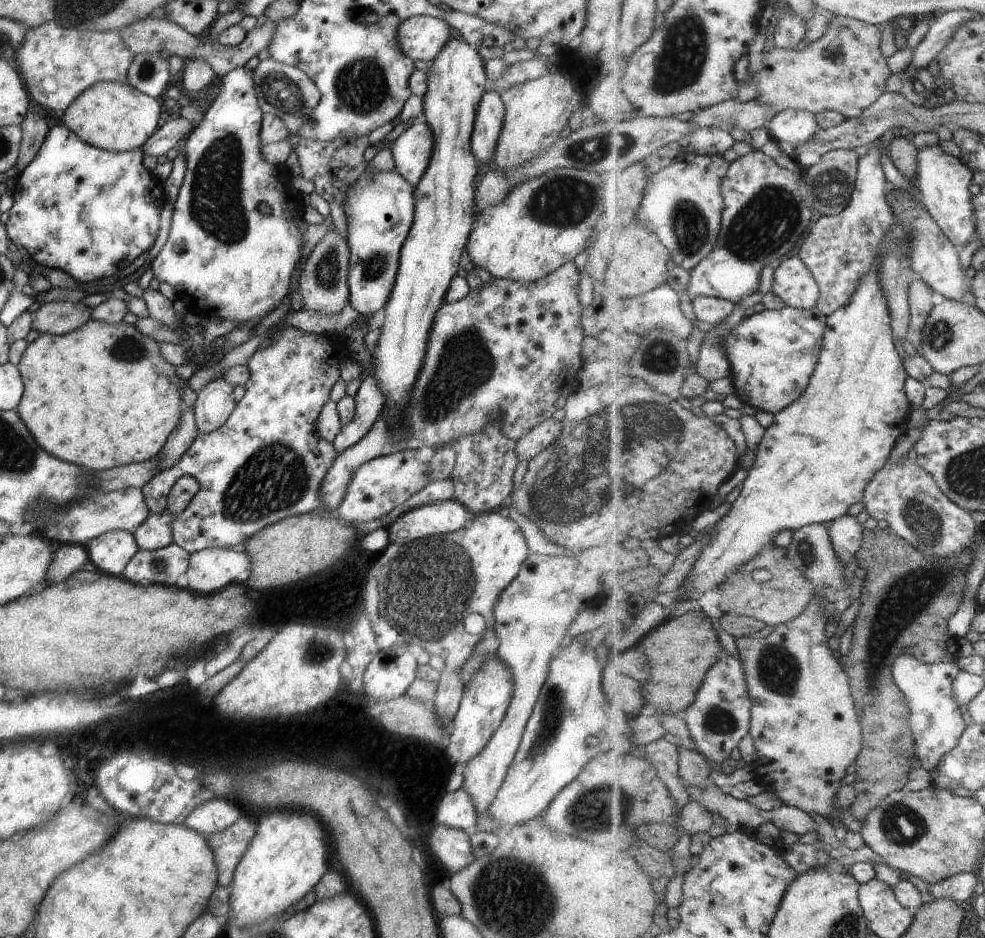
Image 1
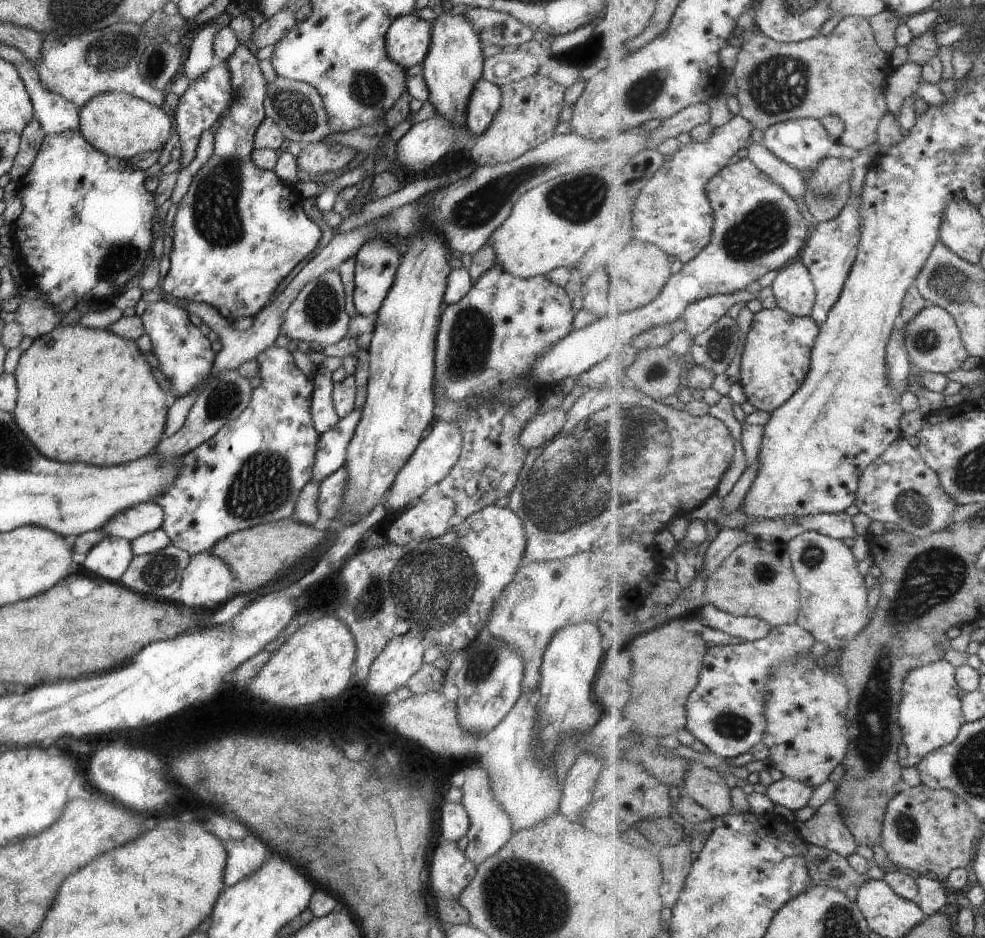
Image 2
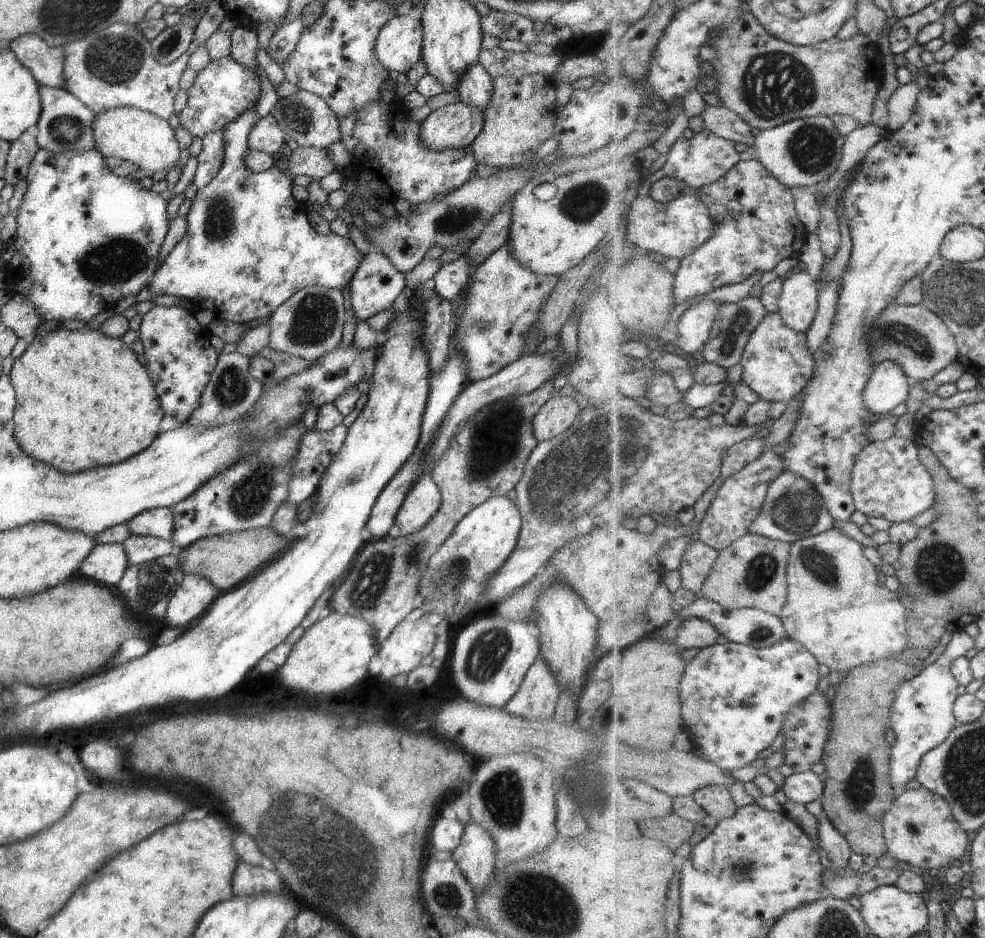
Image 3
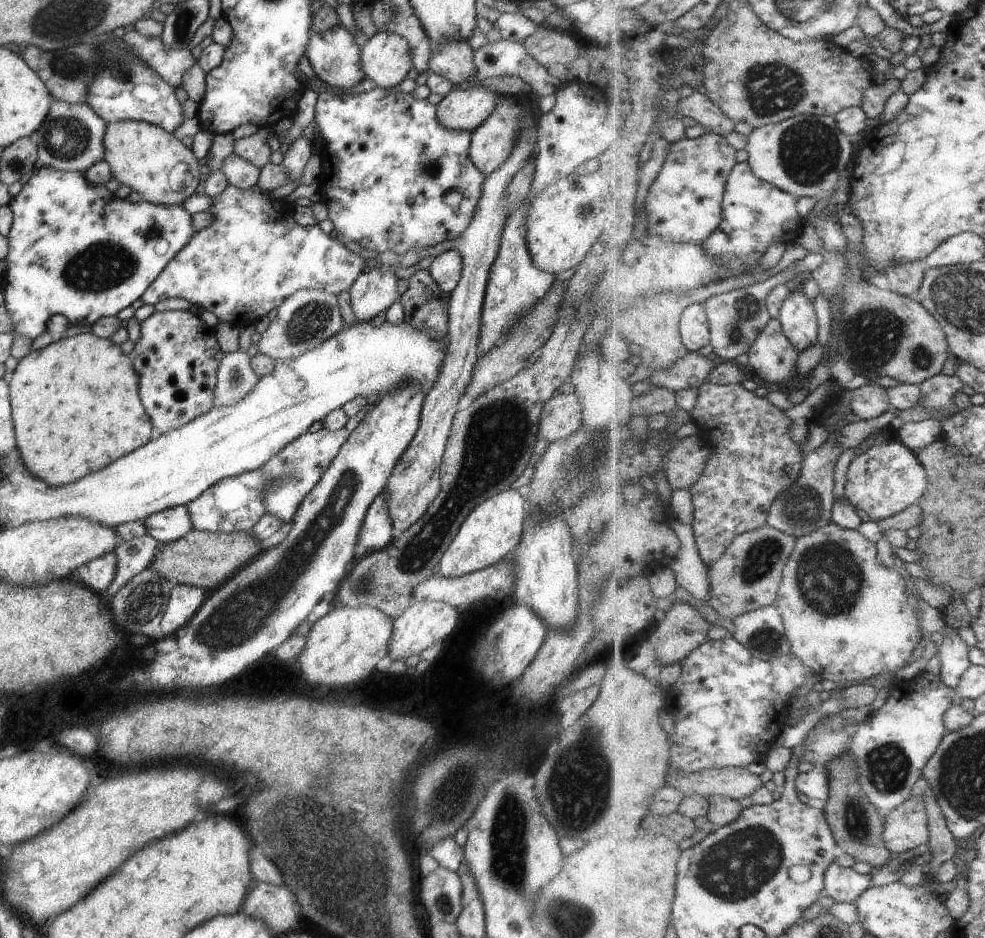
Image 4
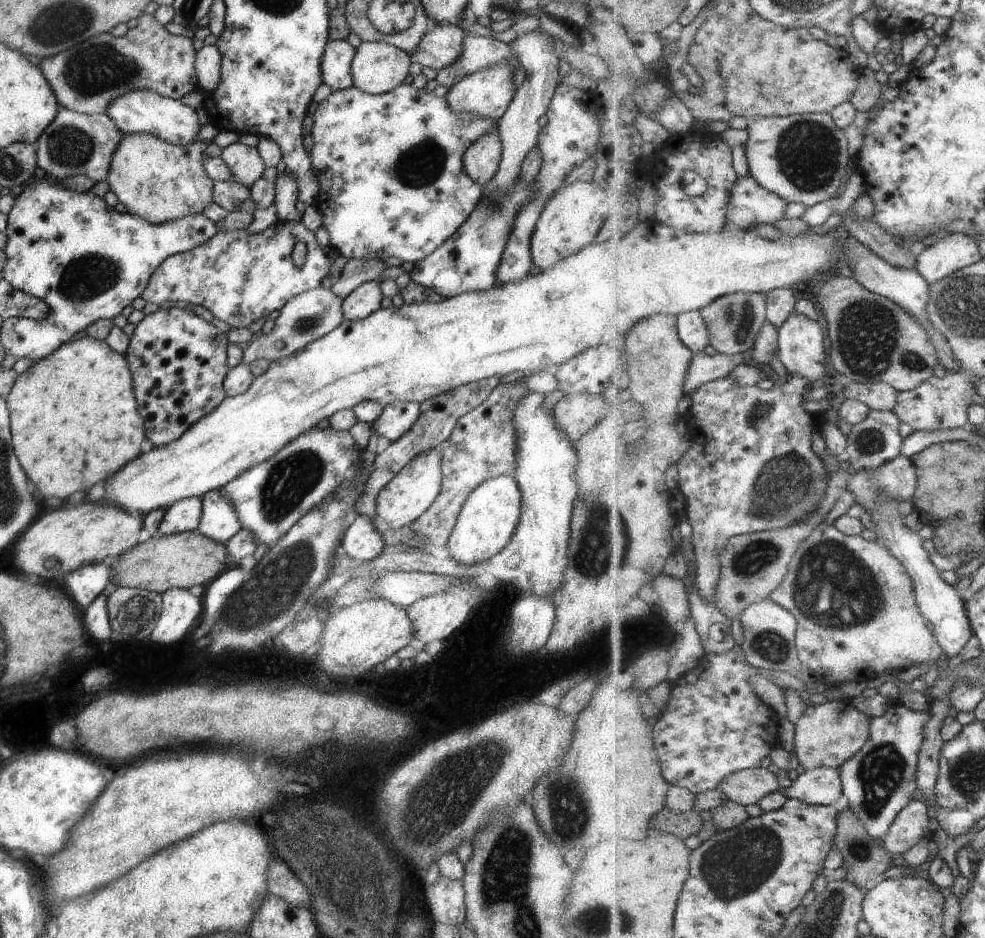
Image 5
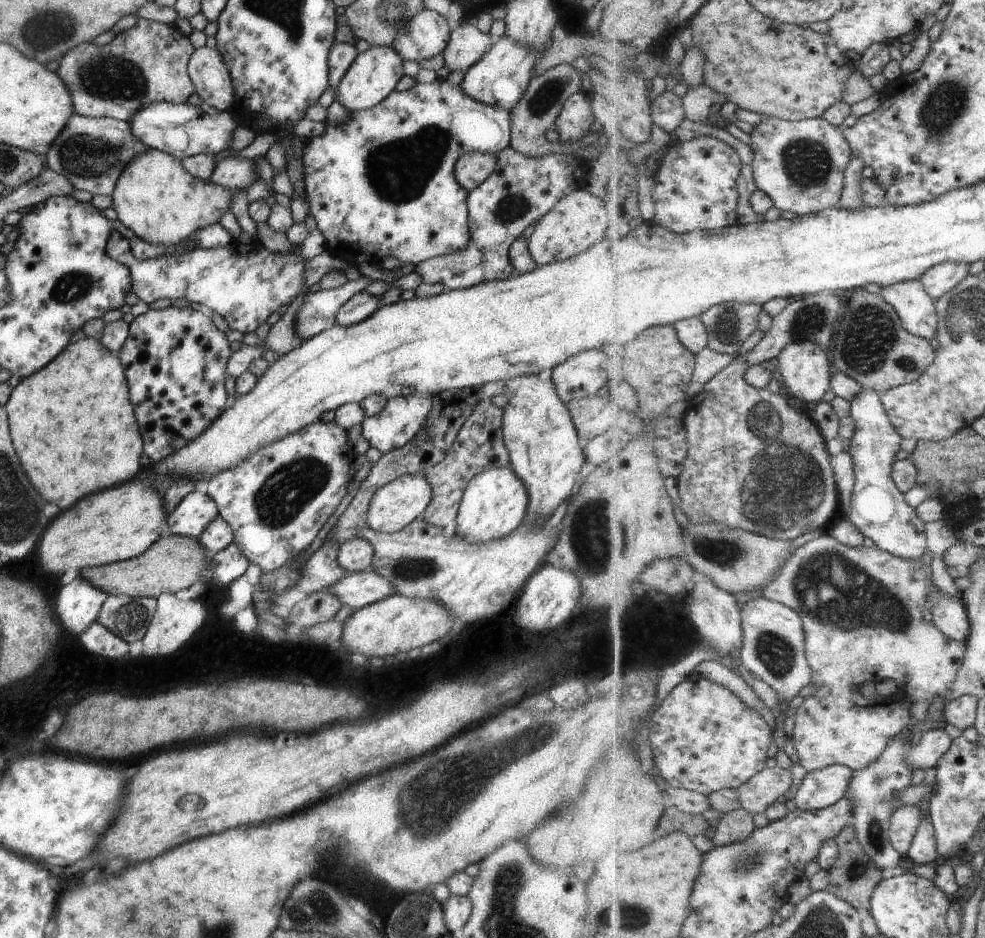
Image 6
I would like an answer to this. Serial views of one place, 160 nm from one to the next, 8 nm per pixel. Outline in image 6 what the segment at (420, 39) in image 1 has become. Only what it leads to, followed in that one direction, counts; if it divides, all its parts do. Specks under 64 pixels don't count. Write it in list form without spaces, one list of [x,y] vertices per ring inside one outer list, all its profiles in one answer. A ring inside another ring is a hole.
[[[370,46],[358,53],[335,88],[338,102],[351,112],[371,108],[393,91],[395,84],[403,76],[403,61],[391,46]]]

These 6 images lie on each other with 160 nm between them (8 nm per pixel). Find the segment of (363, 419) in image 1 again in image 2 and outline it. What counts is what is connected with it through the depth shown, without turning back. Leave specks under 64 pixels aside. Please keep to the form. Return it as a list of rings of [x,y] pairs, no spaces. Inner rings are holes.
[[[362,406],[353,407],[328,431],[319,435],[309,481],[321,482],[328,474],[344,464],[345,451],[361,418],[361,411]]]

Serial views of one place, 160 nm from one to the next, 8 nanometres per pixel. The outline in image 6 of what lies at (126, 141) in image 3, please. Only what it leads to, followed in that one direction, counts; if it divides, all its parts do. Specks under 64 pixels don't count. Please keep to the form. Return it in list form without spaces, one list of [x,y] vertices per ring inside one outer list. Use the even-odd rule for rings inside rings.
[[[148,148],[137,153],[121,169],[112,190],[111,206],[117,214],[116,219],[141,240],[172,245],[189,236],[190,232],[218,222],[236,192],[209,179],[191,176],[181,166],[180,159]]]

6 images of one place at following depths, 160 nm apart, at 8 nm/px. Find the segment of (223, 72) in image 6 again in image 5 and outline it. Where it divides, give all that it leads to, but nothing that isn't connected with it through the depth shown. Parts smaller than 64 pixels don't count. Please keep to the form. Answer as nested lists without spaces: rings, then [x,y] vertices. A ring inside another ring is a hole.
[[[203,45],[194,52],[194,69],[198,90],[204,94],[213,90],[220,75],[220,52],[214,45]]]

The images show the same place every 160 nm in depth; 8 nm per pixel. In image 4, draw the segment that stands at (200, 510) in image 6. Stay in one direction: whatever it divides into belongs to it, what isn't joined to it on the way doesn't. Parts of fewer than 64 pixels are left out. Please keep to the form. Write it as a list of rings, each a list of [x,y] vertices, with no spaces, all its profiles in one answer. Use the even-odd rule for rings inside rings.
[[[185,505],[161,509],[159,512],[147,515],[142,521],[146,534],[161,544],[177,540],[192,529],[189,511]]]

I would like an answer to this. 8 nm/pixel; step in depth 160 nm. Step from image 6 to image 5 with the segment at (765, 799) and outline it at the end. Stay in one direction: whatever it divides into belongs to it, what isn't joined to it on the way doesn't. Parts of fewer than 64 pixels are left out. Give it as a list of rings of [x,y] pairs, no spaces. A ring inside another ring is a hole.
[[[762,767],[733,773],[719,783],[717,789],[744,807],[758,804],[769,793],[782,790],[776,774],[768,773],[767,768]]]

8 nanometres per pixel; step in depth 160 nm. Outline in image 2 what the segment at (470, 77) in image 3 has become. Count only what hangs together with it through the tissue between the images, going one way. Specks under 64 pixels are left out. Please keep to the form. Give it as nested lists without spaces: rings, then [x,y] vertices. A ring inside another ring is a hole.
[[[480,78],[469,95],[463,126],[477,138],[489,126],[499,107],[499,87]]]

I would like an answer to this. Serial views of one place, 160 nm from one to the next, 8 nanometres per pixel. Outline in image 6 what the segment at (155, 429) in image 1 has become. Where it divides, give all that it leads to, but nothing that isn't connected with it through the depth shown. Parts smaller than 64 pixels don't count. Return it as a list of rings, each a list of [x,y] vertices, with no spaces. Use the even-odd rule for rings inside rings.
[[[84,337],[72,344],[67,343],[61,352],[57,353],[45,366],[38,368],[29,376],[23,377],[11,390],[3,405],[7,415],[8,431],[14,451],[17,452],[17,458],[23,472],[27,474],[27,478],[31,480],[31,484],[35,486],[35,490],[45,496],[47,502],[53,502],[57,508],[69,508],[73,506],[79,498],[99,492],[105,486],[113,486],[113,484],[121,484],[129,478],[139,476],[139,472],[144,469],[139,465],[139,454],[142,452],[142,440],[138,431],[138,424],[133,412],[133,406],[128,399],[128,388],[124,377],[124,370],[117,358],[116,353],[107,350],[98,340],[91,337]]]

